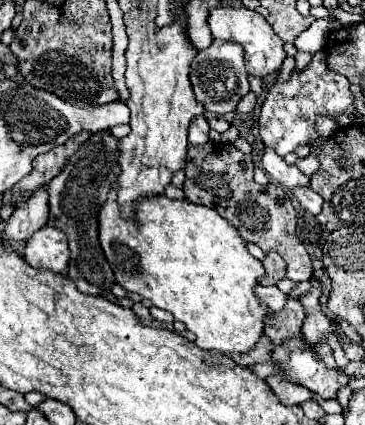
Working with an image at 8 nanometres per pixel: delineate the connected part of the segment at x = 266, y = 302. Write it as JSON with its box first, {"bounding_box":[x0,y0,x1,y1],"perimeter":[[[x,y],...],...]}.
{"bounding_box":[254,286,286,312],"perimeter":[[[256,286],[254,294],[256,294],[260,306],[268,308],[272,312],[278,312],[278,308],[282,308],[282,304],[286,300],[286,294],[282,294],[276,286]]]}

